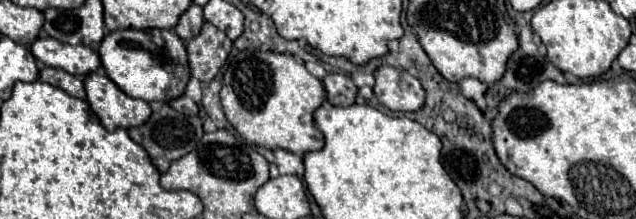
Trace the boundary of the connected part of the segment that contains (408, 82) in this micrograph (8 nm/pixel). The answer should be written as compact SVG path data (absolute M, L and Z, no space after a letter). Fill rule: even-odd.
M378 66L374 70L374 94L392 112L416 112L424 106L424 88L404 68Z

